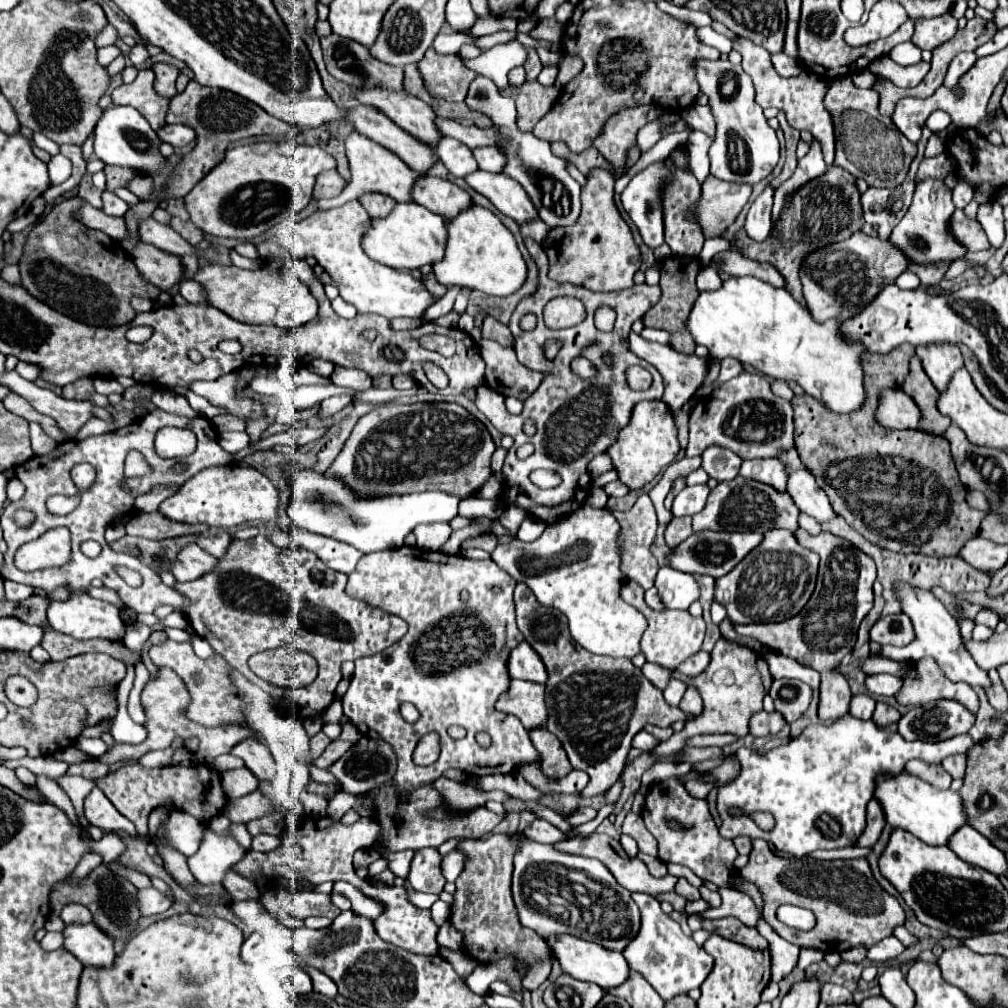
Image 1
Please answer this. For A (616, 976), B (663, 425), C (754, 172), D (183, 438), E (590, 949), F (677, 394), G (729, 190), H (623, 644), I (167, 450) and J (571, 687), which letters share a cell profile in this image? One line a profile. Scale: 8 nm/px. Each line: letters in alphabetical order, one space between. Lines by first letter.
A E
B
C
D I
F
G
H
J

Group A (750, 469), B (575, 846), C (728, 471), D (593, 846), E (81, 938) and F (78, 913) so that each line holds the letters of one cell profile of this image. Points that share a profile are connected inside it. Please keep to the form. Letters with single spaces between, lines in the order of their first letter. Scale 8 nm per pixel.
A
B D
C
E
F

